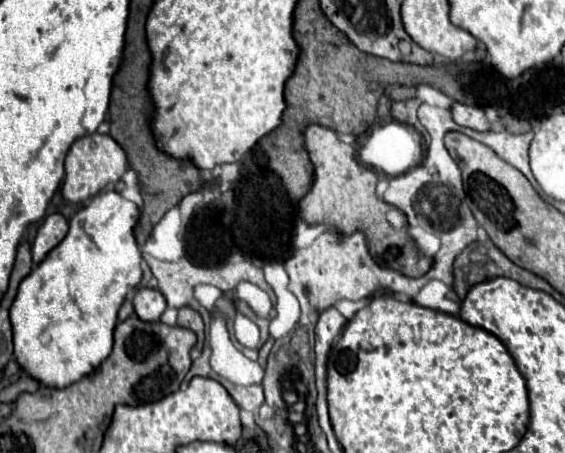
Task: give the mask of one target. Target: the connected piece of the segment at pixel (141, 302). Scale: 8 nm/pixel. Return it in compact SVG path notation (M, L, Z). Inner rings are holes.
M141 287L135 293L133 305L135 305L135 313L139 315L141 321L157 321L161 317L161 313L165 311L167 301L159 289Z

